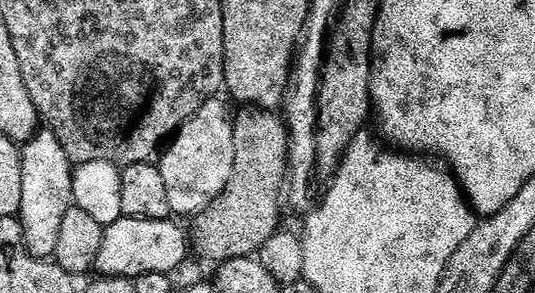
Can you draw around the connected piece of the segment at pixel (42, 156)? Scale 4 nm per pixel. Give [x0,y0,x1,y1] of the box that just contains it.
[19,130,74,260]

